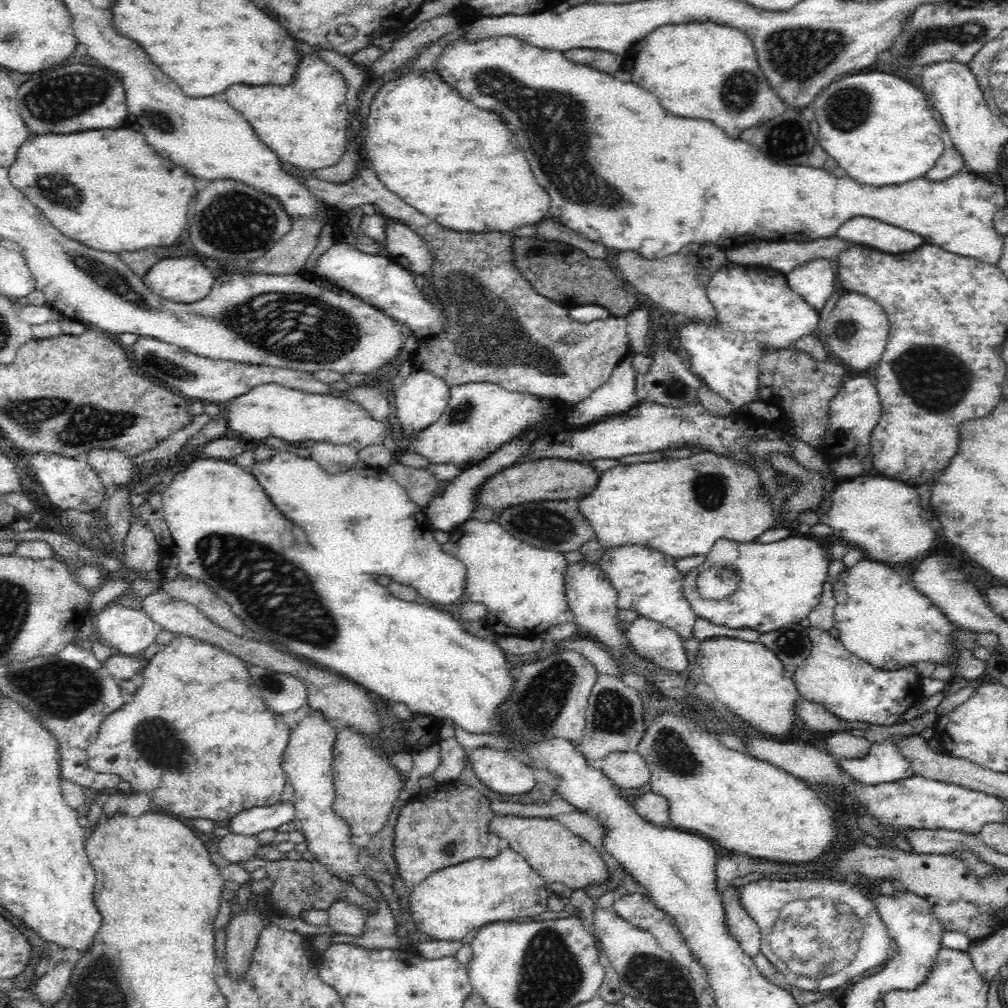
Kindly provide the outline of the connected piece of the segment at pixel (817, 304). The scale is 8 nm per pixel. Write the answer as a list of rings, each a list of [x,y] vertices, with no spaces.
[[[812,259],[794,267],[785,274],[787,285],[799,294],[818,314],[824,305],[836,293],[836,277],[831,261]]]

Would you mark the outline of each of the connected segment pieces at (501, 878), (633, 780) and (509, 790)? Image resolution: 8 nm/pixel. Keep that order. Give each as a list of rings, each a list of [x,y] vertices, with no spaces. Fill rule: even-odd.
[[[507,847],[500,850],[494,858],[478,857],[433,872],[422,883],[413,886],[409,910],[418,930],[436,940],[454,942],[464,938],[474,928],[480,928],[488,923],[524,920],[524,918],[536,920],[538,916],[550,910],[547,900],[554,895],[554,890],[555,888],[549,886],[521,854]]]
[[[636,751],[611,752],[604,757],[602,773],[612,785],[622,790],[638,790],[649,782],[651,774],[647,762]]]
[[[480,747],[469,753],[468,760],[494,794],[526,794],[536,785],[534,770],[508,752]]]

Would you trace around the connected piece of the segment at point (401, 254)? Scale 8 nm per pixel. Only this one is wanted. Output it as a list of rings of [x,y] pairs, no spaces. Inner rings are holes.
[[[394,222],[392,226],[386,226],[386,243],[388,256],[392,256],[402,268],[420,276],[430,272],[433,256],[422,238],[408,225]]]

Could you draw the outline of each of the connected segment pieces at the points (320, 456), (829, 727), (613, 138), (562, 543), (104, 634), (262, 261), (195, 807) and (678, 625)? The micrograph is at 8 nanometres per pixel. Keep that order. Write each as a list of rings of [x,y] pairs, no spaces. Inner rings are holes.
[[[320,441],[312,446],[310,458],[316,460],[326,472],[336,474],[350,470],[354,462],[359,460],[359,450],[347,444],[337,445],[328,441]]]
[[[798,696],[798,700],[794,702],[792,709],[796,710],[796,716],[816,732],[837,732],[837,730],[848,730],[849,732],[853,729],[860,729],[863,731],[868,731],[872,724],[867,722],[858,721],[843,721],[838,717],[826,712],[826,709],[810,700],[806,700],[802,696]]]
[[[510,35],[488,37],[481,41],[468,41],[468,39],[462,38],[453,41],[442,52],[436,62],[434,72],[448,82],[448,86],[458,90],[466,100],[470,100],[474,106],[490,110],[502,118],[506,128],[510,128],[510,132],[516,136],[522,150],[526,152],[530,168],[534,170],[536,182],[552,198],[550,216],[558,218],[558,222],[562,222],[570,230],[588,236],[592,242],[602,242],[604,246],[610,246],[610,248],[633,251],[648,260],[654,260],[677,254],[684,246],[692,245],[692,242],[697,246],[698,244],[714,244],[723,250],[737,249],[754,240],[811,242],[819,238],[834,236],[836,230],[852,217],[866,216],[909,230],[911,233],[919,234],[920,237],[926,236],[929,238],[927,244],[936,245],[940,249],[946,250],[948,253],[958,254],[960,257],[977,258],[977,260],[987,262],[987,264],[997,264],[1002,257],[1004,235],[995,229],[993,220],[997,212],[1002,207],[1006,207],[1006,194],[1000,186],[991,184],[976,175],[966,174],[965,171],[954,174],[944,181],[932,182],[921,177],[902,185],[869,186],[855,182],[849,177],[836,178],[832,174],[826,174],[820,170],[820,166],[780,166],[780,164],[774,164],[768,160],[754,144],[743,142],[738,138],[730,138],[712,122],[706,122],[700,118],[678,118],[678,116],[666,114],[666,110],[660,106],[658,98],[652,92],[648,92],[632,82],[624,84],[624,82],[614,80],[612,75],[588,68],[580,63],[570,62],[564,57],[562,51],[540,49],[540,47],[530,45],[530,43],[510,37]]]
[[[540,500],[514,506],[500,514],[500,524],[514,538],[526,544],[560,553],[579,551],[584,542],[595,538],[592,525],[578,512],[578,509],[568,506],[564,500]]]
[[[118,602],[108,604],[95,618],[95,637],[108,645],[114,653],[138,654],[156,641],[158,627],[141,609],[124,607]]]
[[[296,219],[293,222],[293,226],[290,228],[290,232],[285,234],[280,240],[266,255],[262,258],[256,259],[252,266],[245,271],[231,270],[228,273],[232,272],[260,272],[264,274],[294,274],[300,273],[302,264],[306,262],[306,258],[316,248],[318,243],[318,236],[321,233],[320,221],[314,221],[314,219]]]
[[[175,635],[174,640],[167,644],[164,650],[157,651],[150,660],[144,662],[144,668],[140,673],[142,684],[134,693],[133,700],[130,703],[124,703],[118,710],[109,714],[102,721],[97,739],[90,744],[87,750],[87,764],[93,771],[117,774],[122,781],[130,782],[131,792],[147,794],[156,806],[160,806],[160,808],[164,808],[164,810],[168,810],[168,812],[172,812],[178,817],[230,821],[242,810],[254,806],[267,807],[280,803],[281,794],[287,783],[285,772],[282,768],[282,755],[288,746],[291,730],[287,724],[282,723],[279,714],[272,710],[266,710],[263,696],[257,686],[252,686],[253,681],[247,668],[248,665],[244,664],[240,658],[226,653],[220,647],[201,642],[201,640],[190,636]]]
[[[622,545],[605,550],[602,559],[596,564],[602,569],[618,592],[618,609],[634,610],[641,617],[661,623],[672,630],[683,642],[691,640],[696,614],[683,594],[682,573],[674,566],[676,560],[656,549],[640,545]]]

